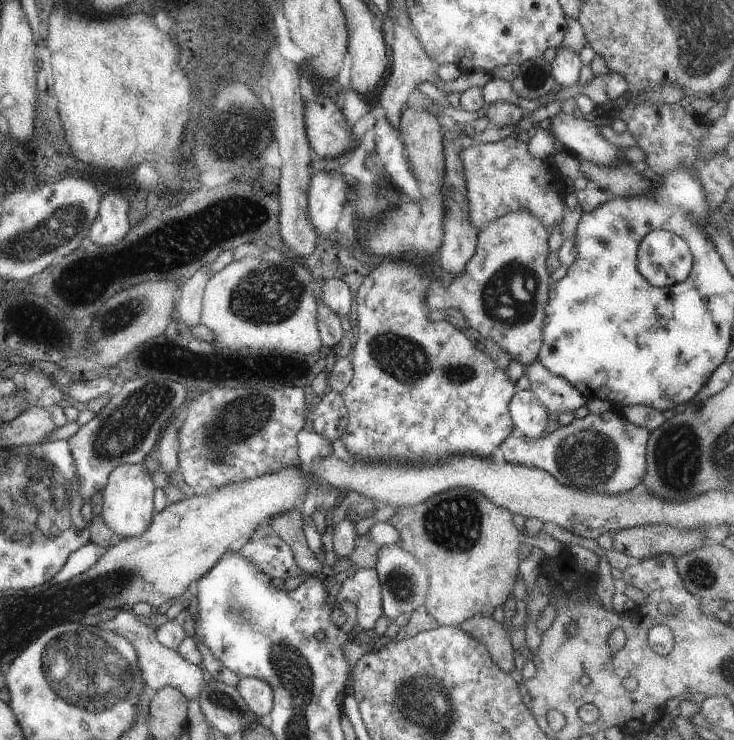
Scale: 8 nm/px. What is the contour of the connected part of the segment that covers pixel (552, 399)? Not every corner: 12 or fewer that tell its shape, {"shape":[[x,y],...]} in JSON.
{"shape":[[537,360],[525,369],[531,392],[548,412],[587,405],[570,382]]}

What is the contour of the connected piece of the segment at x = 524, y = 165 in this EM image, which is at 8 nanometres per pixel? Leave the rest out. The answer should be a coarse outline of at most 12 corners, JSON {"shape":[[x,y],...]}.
{"shape":[[513,135],[462,148],[478,232],[527,211],[551,234],[569,213],[558,168]]}

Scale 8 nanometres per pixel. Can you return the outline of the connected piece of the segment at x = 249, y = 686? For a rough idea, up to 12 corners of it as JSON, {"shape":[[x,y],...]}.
{"shape":[[240,677],[234,696],[249,716],[272,711],[273,691]]}

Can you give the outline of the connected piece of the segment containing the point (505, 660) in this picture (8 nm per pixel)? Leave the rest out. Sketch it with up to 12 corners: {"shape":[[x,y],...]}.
{"shape":[[492,617],[463,625],[504,672],[515,670],[511,639]]}

